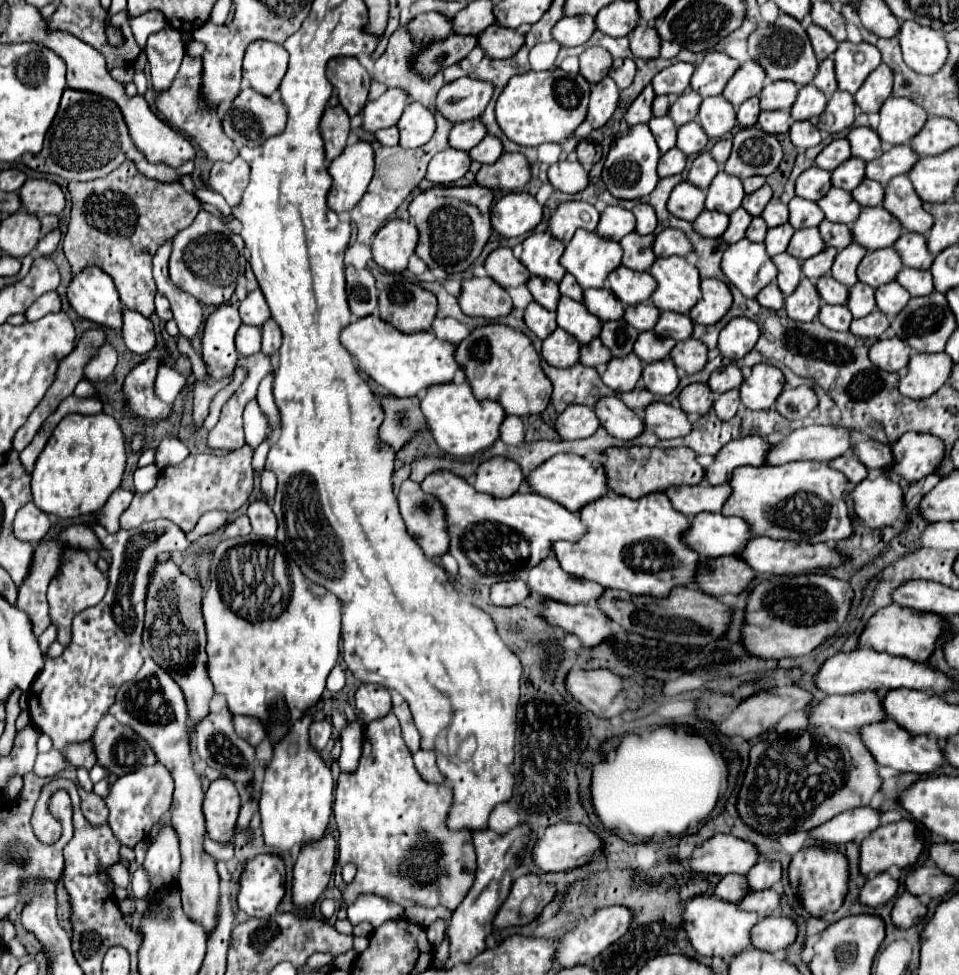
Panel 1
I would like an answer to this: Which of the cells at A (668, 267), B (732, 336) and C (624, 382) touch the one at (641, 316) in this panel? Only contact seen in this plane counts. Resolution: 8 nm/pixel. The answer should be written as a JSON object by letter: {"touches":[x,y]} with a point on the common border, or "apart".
{"A":{"touches":[654,306]},"B":"apart","C":"apart"}

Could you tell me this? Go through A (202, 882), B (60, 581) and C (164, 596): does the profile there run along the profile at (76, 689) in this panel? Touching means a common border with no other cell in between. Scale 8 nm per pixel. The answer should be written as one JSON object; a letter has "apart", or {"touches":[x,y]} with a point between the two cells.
{"A":{"touches":[125,682]},"B":{"touches":[87,608]},"C":{"touches":[145,609]}}

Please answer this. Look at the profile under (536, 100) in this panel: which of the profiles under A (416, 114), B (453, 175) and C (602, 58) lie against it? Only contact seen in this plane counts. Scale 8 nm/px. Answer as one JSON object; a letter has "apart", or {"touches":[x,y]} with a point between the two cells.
{"A":"apart","B":"apart","C":{"touches":[585,78]}}

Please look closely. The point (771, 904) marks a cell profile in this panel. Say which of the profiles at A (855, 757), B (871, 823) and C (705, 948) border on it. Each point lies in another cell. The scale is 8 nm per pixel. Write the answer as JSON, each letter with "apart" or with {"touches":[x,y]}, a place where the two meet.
{"A":"apart","B":"apart","C":{"touches":[747,911]}}

